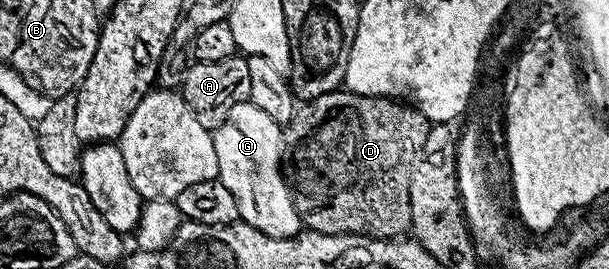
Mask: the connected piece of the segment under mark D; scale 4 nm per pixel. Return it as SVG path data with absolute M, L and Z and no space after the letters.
M343 88L332 90L317 98L297 105L296 114L283 127L284 145L282 147L282 166L286 177L296 197L296 210L300 213L301 223L308 230L317 230L319 234L361 234L371 238L402 238L412 229L410 216L410 176L416 156L420 153L422 144L426 144L426 136L430 129L428 117L415 105L405 104L400 100L390 98L371 98L361 94L352 94Z

